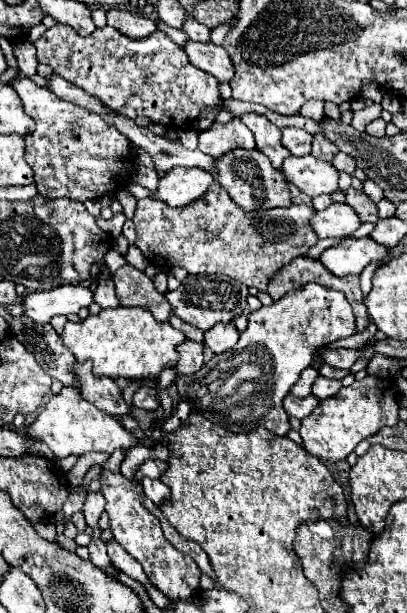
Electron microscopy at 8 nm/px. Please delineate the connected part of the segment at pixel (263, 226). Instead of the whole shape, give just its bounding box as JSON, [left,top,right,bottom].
[134,184,316,290]

